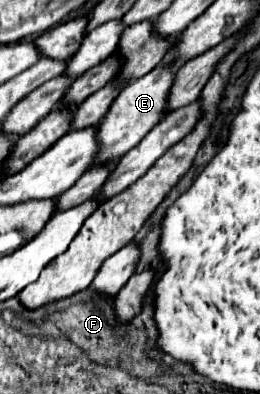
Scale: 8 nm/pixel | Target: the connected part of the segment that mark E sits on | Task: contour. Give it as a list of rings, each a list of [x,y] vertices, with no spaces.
[[[163,60],[157,68],[153,68],[147,76],[141,76],[125,88],[125,92],[119,94],[119,98],[113,102],[107,116],[99,122],[99,156],[97,164],[105,164],[105,160],[117,160],[125,156],[131,148],[135,148],[147,132],[153,130],[153,126],[159,124],[159,120],[165,116],[165,96],[169,96],[169,88],[173,86],[175,68],[171,60]]]

